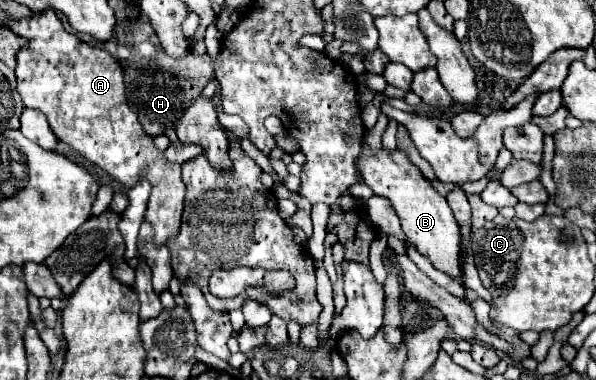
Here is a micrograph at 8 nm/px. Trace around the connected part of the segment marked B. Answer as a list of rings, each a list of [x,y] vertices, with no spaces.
[[[364,144],[358,160],[358,170],[362,174],[362,180],[372,188],[374,194],[390,200],[392,208],[400,218],[402,232],[408,244],[414,246],[420,254],[424,254],[436,270],[448,274],[450,278],[460,278],[460,226],[456,224],[446,198],[432,188],[432,184],[422,176],[422,172],[408,160],[408,156],[400,150],[388,152],[384,148],[380,152],[372,152]]]

